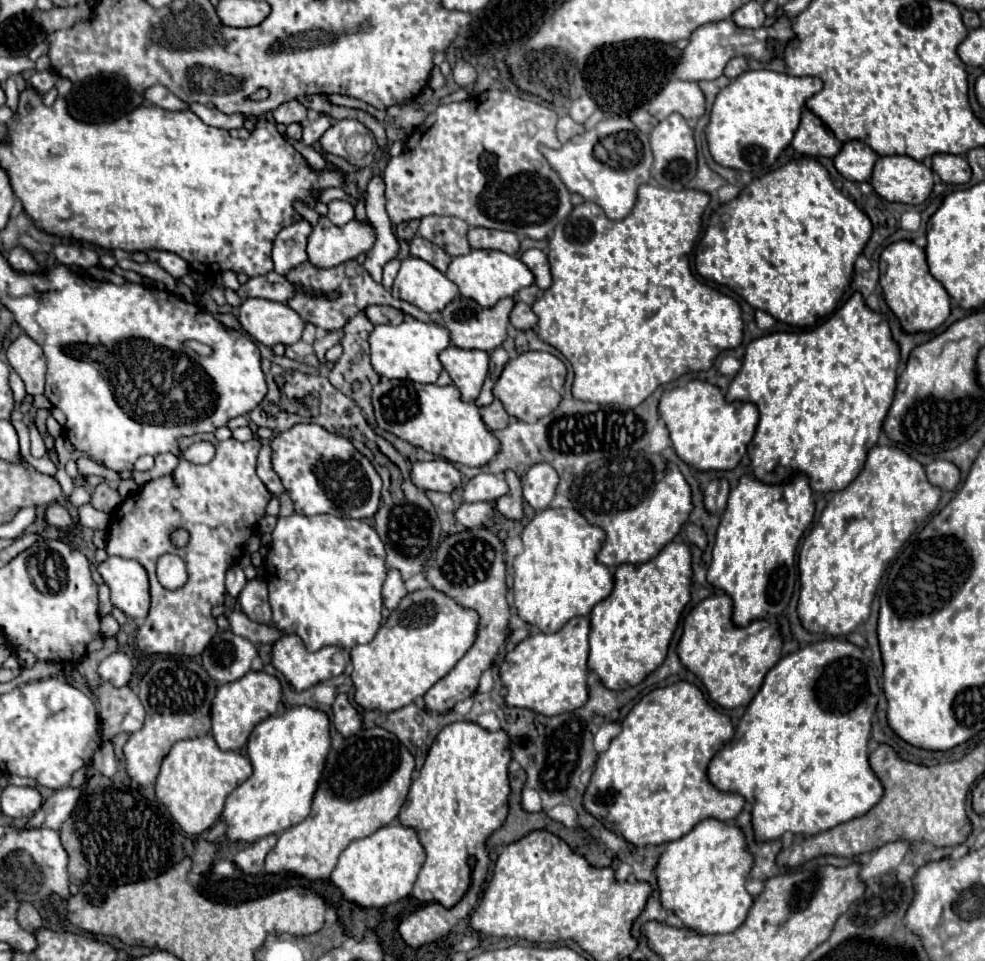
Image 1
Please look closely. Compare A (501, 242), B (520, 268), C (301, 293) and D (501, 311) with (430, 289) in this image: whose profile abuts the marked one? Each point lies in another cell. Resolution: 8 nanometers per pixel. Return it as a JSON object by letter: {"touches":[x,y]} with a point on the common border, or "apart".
{"A":"apart","B":{"touches":[453,282]},"C":{"touches":[409,303]},"D":{"touches":[449,302]}}

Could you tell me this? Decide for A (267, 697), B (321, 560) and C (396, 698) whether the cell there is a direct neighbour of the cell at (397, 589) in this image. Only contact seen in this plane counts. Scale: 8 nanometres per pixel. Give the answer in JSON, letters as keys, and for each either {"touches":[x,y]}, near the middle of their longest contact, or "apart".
{"A":"apart","B":{"touches":[381,587]},"C":{"touches":[399,602]}}

